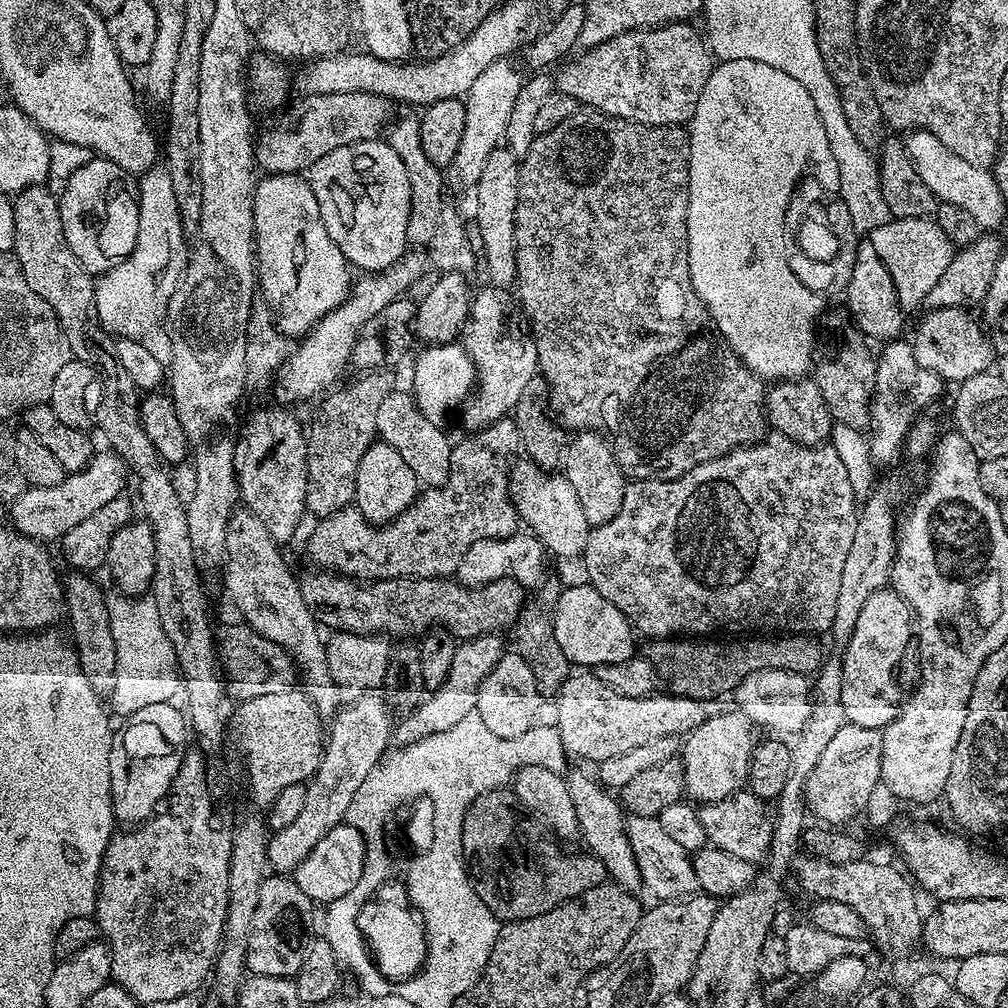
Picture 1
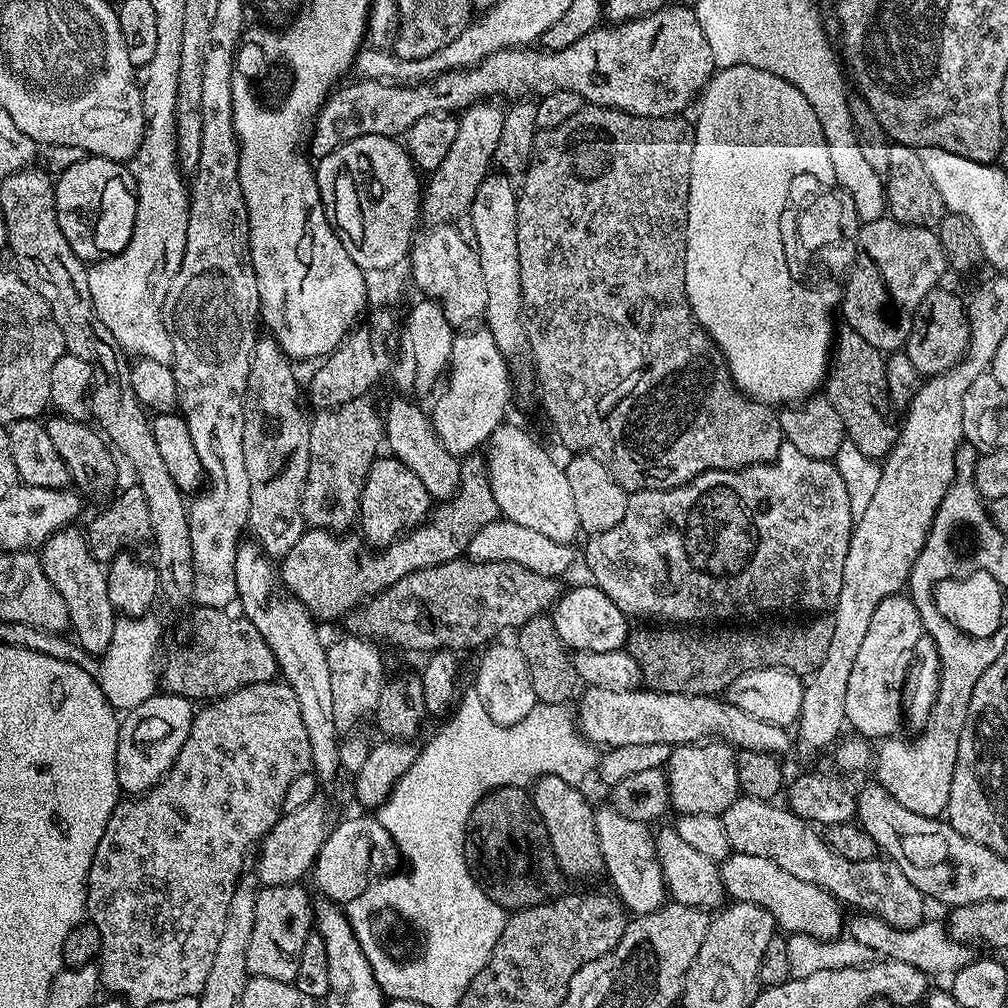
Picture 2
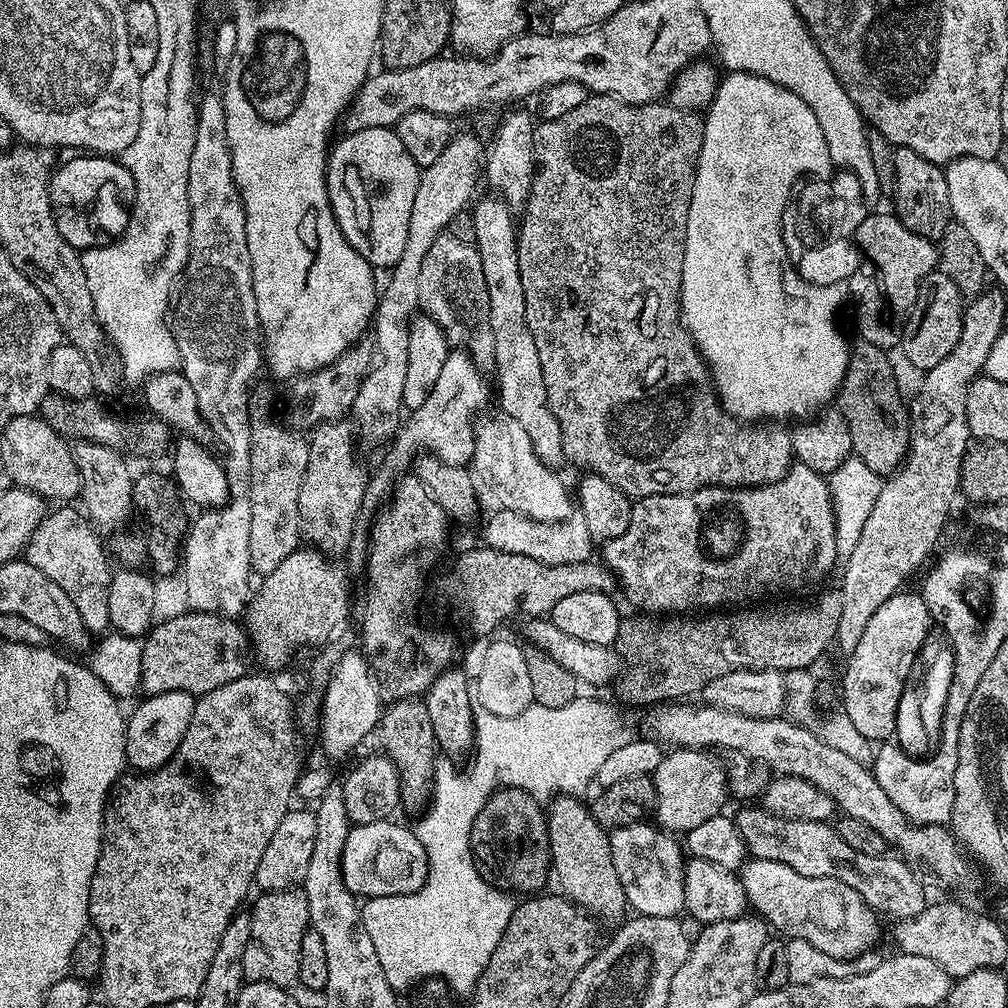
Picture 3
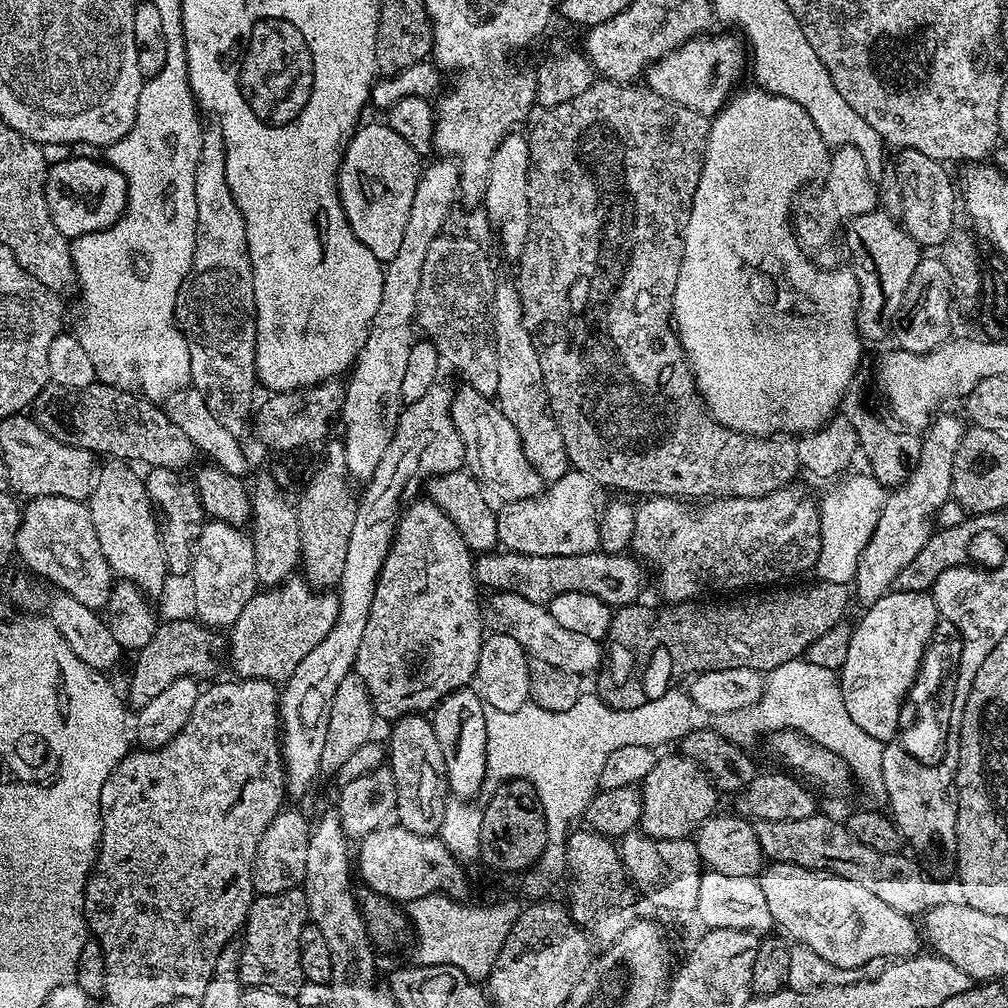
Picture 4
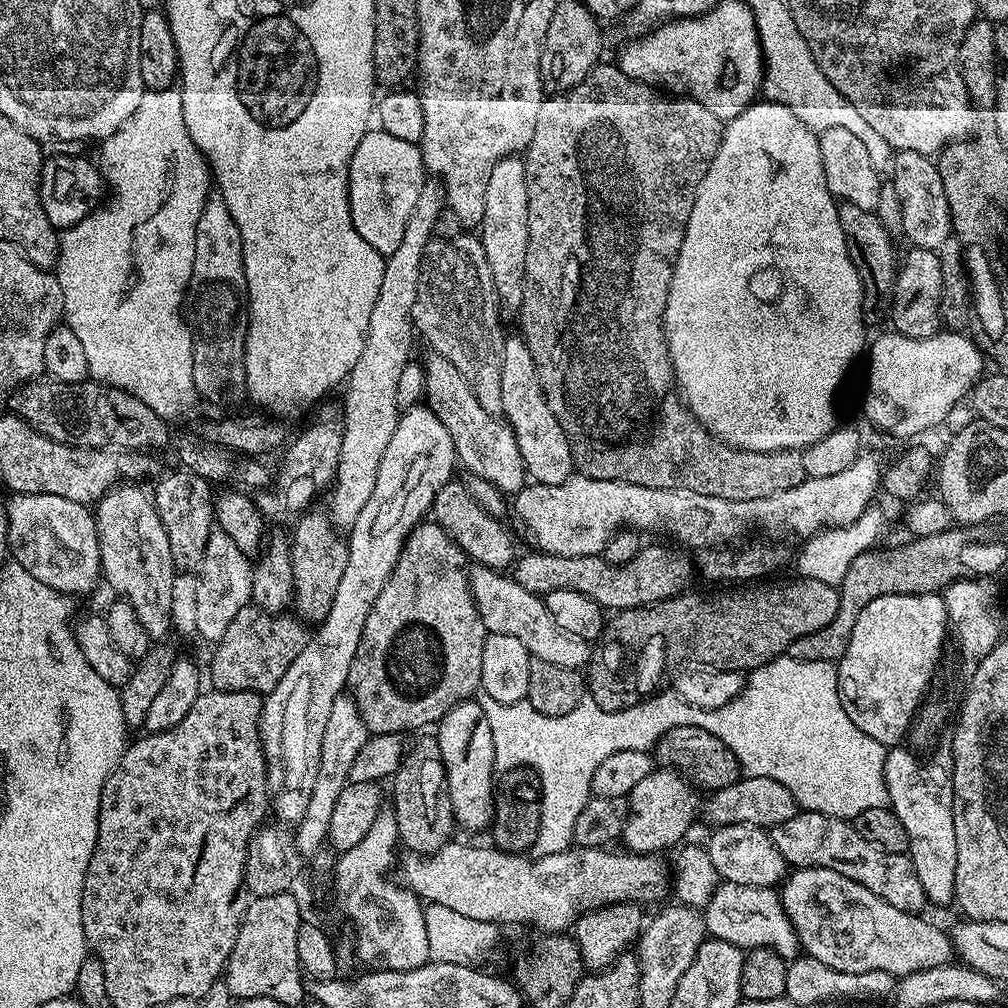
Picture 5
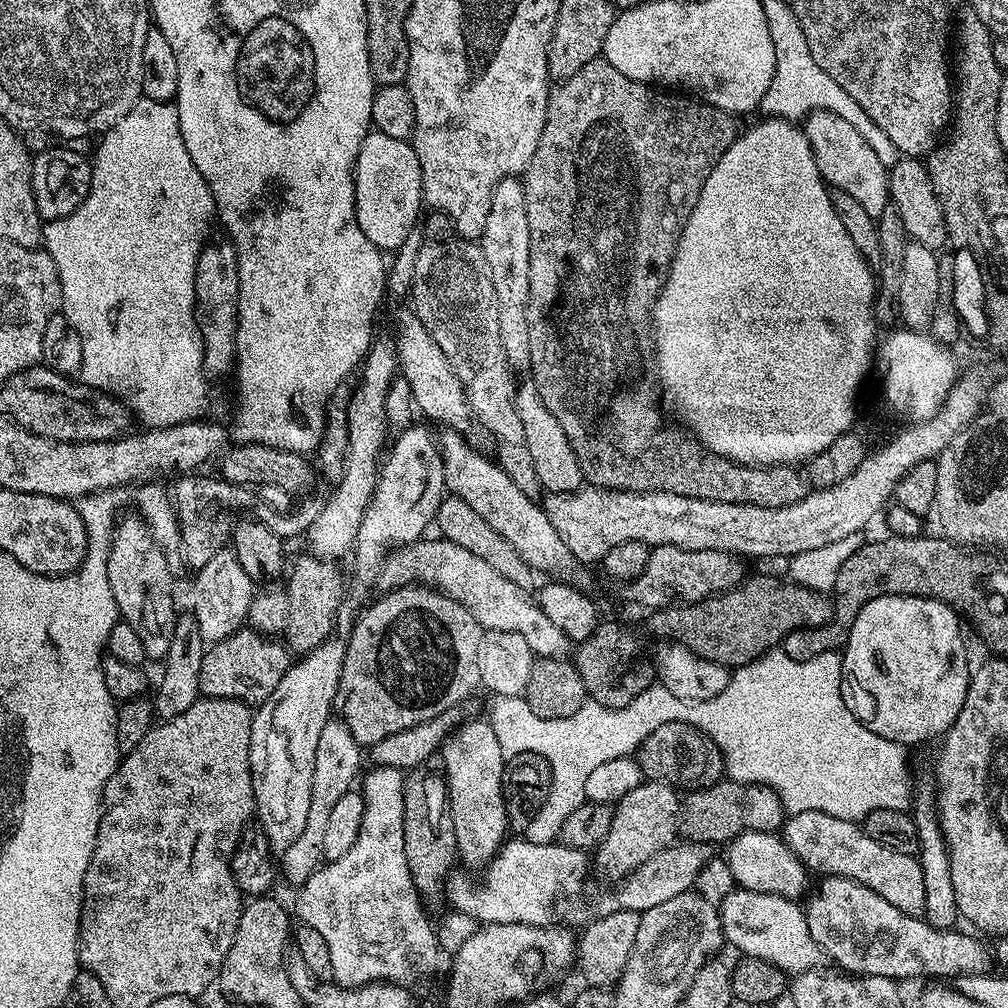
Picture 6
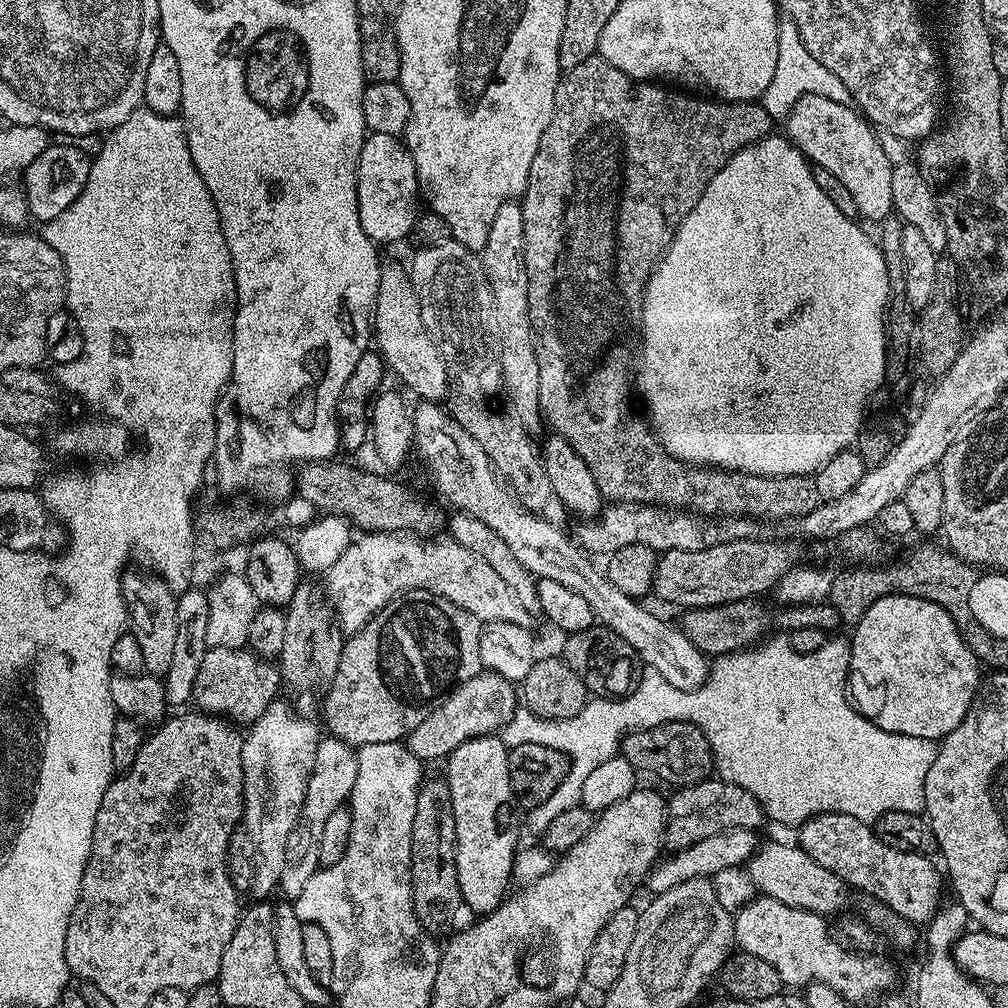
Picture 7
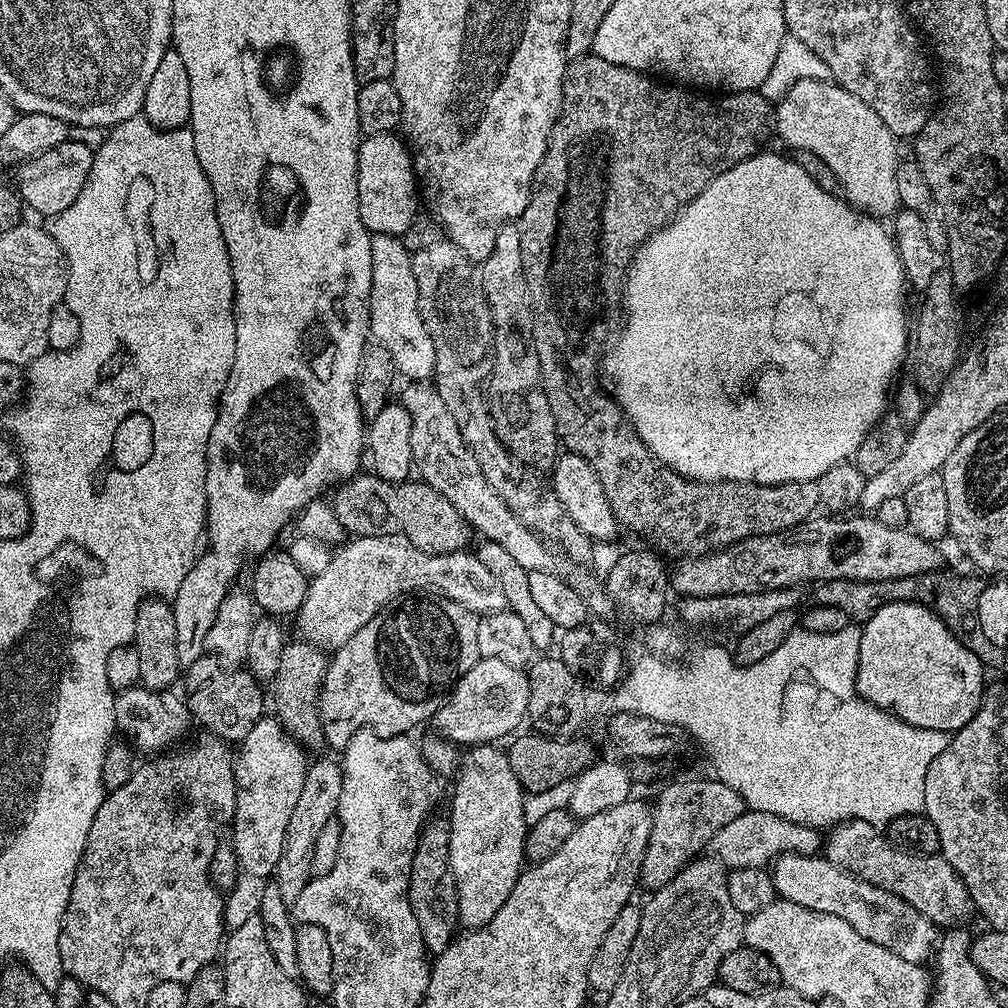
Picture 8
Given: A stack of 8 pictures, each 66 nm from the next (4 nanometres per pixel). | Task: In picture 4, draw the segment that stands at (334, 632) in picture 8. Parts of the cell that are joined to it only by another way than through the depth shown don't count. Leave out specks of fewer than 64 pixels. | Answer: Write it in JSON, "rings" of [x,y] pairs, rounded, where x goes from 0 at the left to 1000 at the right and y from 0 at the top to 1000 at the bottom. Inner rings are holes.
{"rings":[[[488,587],[485,592],[478,603],[481,620],[488,627],[510,633],[510,637],[514,637],[529,656],[562,665],[572,673],[586,672],[600,658],[601,647],[596,636],[562,625],[555,617],[550,617],[550,609],[546,609],[541,600],[526,597],[509,587]]]}

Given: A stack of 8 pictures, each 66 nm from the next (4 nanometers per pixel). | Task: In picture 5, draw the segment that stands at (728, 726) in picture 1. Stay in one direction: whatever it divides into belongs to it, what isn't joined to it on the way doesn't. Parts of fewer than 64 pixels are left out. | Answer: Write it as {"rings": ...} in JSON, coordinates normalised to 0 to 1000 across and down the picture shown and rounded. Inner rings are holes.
{"rings":[[[649,764],[641,768],[621,792],[623,814],[617,830],[617,837],[623,840],[620,842],[627,847],[655,847],[658,841],[670,842],[679,833],[687,813],[692,810],[696,794],[690,789],[691,783],[673,766]]]}

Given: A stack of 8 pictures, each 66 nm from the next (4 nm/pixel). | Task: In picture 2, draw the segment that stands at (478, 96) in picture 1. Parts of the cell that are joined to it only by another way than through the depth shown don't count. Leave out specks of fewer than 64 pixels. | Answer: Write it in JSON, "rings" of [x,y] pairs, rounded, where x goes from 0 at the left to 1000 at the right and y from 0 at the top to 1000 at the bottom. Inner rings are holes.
{"rings":[[[477,101],[459,108],[454,115],[454,133],[450,142],[438,157],[438,165],[424,176],[419,187],[419,214],[429,224],[444,224],[453,214],[459,214],[474,192],[474,185],[486,173],[494,149],[494,137],[498,134],[501,108],[492,101]]]}

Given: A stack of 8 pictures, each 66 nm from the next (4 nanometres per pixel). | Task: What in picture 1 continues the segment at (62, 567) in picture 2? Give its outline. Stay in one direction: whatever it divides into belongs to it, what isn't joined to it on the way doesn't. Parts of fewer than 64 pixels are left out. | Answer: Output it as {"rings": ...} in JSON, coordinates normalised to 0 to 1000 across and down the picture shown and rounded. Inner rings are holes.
{"rings":[[[71,569],[66,576],[63,576],[63,598],[67,607],[67,619],[71,622],[70,634],[73,636],[73,646],[85,677],[95,686],[96,691],[107,692],[111,689],[113,673],[115,672],[115,646],[113,645],[113,631],[109,629],[109,613],[105,591],[99,588],[99,583],[90,575],[87,569]]]}

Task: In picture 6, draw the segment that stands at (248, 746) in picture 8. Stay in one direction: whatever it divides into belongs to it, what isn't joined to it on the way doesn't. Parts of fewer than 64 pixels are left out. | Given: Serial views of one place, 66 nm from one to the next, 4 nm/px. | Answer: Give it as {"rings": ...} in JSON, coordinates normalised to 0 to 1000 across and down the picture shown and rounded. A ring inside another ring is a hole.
{"rings":[[[326,633],[320,635],[311,647],[303,647],[298,655],[287,662],[286,667],[276,677],[272,688],[264,692],[250,707],[250,719],[248,720],[248,768],[252,776],[252,796],[254,804],[253,813],[264,827],[266,837],[271,846],[281,847],[300,827],[304,819],[304,812],[308,805],[308,784],[312,776],[312,747],[315,745],[315,732],[319,728],[319,720],[330,709],[333,689],[335,688],[335,677],[339,673],[339,657],[341,656],[340,634]]]}

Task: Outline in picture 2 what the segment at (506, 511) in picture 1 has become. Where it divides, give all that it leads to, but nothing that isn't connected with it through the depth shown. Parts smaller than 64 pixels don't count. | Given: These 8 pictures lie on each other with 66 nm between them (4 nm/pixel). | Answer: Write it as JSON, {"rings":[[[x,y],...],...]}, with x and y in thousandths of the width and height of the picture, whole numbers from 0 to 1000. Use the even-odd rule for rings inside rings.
{"rings":[[[476,450],[462,452],[456,461],[456,485],[445,496],[434,499],[420,520],[412,521],[376,546],[370,546],[356,531],[306,524],[277,557],[276,575],[281,582],[283,579],[285,589],[298,595],[314,616],[337,617],[349,604],[391,581],[395,573],[403,573],[403,569],[411,569],[411,565],[457,555],[464,547],[466,534],[495,512],[483,455]]]}

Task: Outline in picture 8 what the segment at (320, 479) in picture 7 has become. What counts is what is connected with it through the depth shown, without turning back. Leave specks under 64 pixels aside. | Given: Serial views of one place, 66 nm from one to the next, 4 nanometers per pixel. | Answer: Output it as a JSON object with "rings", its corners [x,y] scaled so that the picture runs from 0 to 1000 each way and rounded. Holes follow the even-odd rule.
{"rings":[[[354,470],[347,476],[340,477],[327,493],[331,510],[339,518],[342,529],[354,532],[395,532],[399,531],[415,546],[427,550],[446,550],[459,548],[470,533],[458,510],[435,486],[420,478],[381,477],[372,470]]]}

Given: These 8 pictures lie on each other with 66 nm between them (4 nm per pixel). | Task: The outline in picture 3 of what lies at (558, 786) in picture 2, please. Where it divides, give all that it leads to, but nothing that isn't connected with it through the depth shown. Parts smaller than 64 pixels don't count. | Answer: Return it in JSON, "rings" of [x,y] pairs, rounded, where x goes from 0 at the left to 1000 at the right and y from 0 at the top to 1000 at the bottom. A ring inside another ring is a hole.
{"rings":[[[556,790],[543,799],[544,838],[548,844],[546,865],[550,873],[556,876],[555,884],[563,889],[571,900],[578,901],[592,914],[611,913],[610,915],[615,915],[620,912],[624,900],[621,883],[617,881],[616,872],[609,863],[604,826],[587,811],[586,801],[582,797],[578,798],[579,796],[578,793],[570,790]]]}

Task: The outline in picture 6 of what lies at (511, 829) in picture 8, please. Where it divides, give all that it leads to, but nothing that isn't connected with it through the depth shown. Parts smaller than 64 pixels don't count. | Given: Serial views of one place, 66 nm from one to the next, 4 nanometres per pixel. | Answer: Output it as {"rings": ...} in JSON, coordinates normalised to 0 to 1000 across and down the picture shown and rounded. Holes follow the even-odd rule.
{"rings":[[[483,713],[464,714],[459,718],[460,715],[440,733],[438,767],[443,774],[445,807],[449,812],[455,852],[460,852],[465,862],[476,863],[492,850],[492,844],[506,825],[502,796],[498,788],[502,751]]]}

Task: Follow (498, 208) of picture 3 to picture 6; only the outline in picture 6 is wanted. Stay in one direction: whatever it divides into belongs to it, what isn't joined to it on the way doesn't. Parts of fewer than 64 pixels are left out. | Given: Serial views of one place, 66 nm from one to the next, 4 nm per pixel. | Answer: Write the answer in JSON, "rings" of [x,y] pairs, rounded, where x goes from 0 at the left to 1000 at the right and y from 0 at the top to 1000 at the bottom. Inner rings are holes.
{"rings":[[[527,375],[511,386],[512,407],[518,417],[518,431],[522,431],[522,446],[526,446],[526,454],[530,458],[530,468],[534,470],[534,478],[541,489],[570,488],[580,479],[579,468],[575,465],[573,454],[562,435],[562,427],[554,423],[554,415],[537,399],[532,381]]]}

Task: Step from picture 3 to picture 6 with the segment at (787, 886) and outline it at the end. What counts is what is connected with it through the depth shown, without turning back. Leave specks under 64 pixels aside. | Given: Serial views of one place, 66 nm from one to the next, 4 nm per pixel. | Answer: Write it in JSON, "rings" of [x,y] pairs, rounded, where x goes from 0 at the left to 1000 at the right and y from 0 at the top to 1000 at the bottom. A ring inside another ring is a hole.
{"rings":[[[818,869],[813,874],[810,886],[801,890],[798,910],[804,919],[804,931],[813,939],[814,945],[826,952],[830,961],[850,968],[875,968],[878,972],[909,972],[912,968],[969,968],[975,964],[983,965],[986,960],[986,948],[972,933],[959,929],[949,923],[934,923],[922,917],[920,913],[895,907],[891,899],[883,899],[879,891],[871,891],[867,883],[855,879],[846,873],[834,869]]]}

